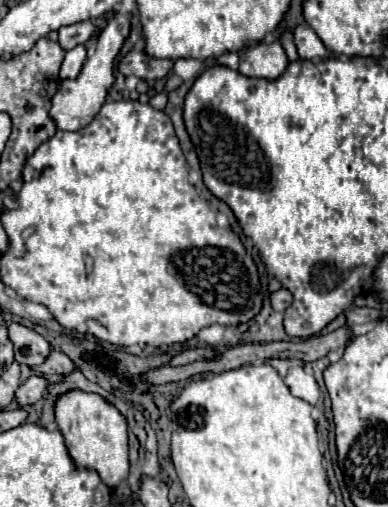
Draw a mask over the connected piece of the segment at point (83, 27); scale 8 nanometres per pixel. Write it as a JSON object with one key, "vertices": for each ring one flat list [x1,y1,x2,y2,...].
{"vertices":[[78,22,62,26,62,30,58,30,58,42,64,50,72,50,78,44,86,44,92,38,94,30,96,30,94,22]]}

